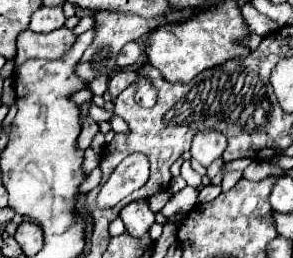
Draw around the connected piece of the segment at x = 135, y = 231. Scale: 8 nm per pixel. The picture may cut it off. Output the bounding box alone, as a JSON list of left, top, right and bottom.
[119,199,155,237]

